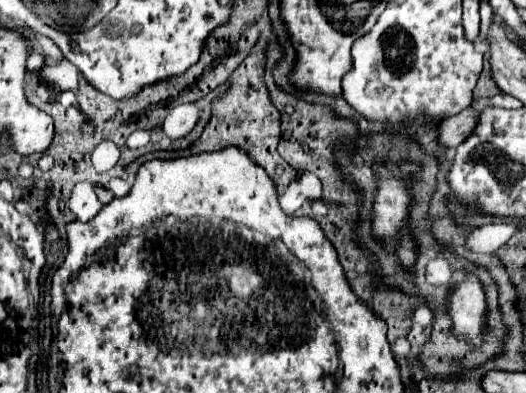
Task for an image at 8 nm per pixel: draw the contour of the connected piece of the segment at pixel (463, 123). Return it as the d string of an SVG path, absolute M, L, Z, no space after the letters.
M466 108L460 114L446 118L438 124L436 142L444 148L454 148L454 146L464 142L464 138L472 132L476 122L478 122L478 112L474 112L472 108Z

